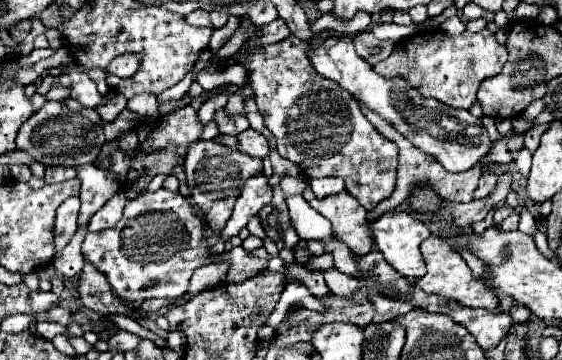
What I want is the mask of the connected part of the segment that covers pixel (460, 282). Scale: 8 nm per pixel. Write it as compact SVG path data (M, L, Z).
M437 235L427 237L421 243L421 255L425 259L427 273L423 277L415 279L415 287L423 289L425 293L435 293L435 295L441 295L441 297L457 299L465 307L481 307L481 309L493 311L499 305L499 299L497 299L495 291L489 285L481 283L477 277L473 277L465 259L457 251L453 251L453 247L445 239L441 239Z

